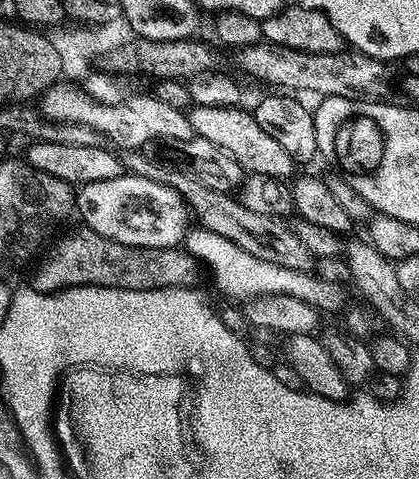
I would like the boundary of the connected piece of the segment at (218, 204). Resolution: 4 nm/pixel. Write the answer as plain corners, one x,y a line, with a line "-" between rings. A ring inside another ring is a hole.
144,154
133,155
136,157
133,158
132,164
130,160
131,171
137,176
145,176
162,186
174,189
188,205
188,211
199,227
234,242
234,246
246,250
246,254
254,254
254,258
262,258
266,262
274,262
302,273
307,273
313,267
314,256
308,253
307,246
284,225
284,222
266,214
254,214
254,210
248,210
235,195
227,196
224,193
227,191
219,187
211,188
210,185
203,184
184,172
175,172
172,168
151,164
146,157
140,155

